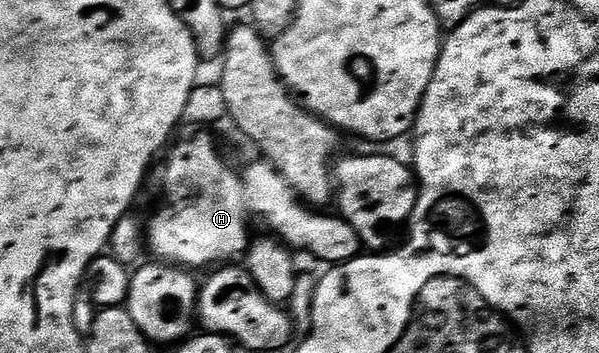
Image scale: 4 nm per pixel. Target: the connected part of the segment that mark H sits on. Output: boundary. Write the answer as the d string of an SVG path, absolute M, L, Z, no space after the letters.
M194 131L191 137L186 137L178 146L165 154L162 165L162 189L166 192L166 205L158 209L148 221L148 249L155 253L155 258L166 263L173 263L179 267L189 267L198 271L201 265L213 266L215 263L230 263L233 257L241 258L250 248L252 234L250 224L254 220L263 221L269 232L277 240L285 243L291 250L303 249L311 253L318 261L327 261L327 266L345 265L353 261L363 252L364 246L360 235L343 219L341 215L329 217L326 211L315 211L311 206L303 203L293 187L286 182L284 175L274 170L273 165L265 159L257 159L241 173L233 169L222 158L218 145L210 131Z

